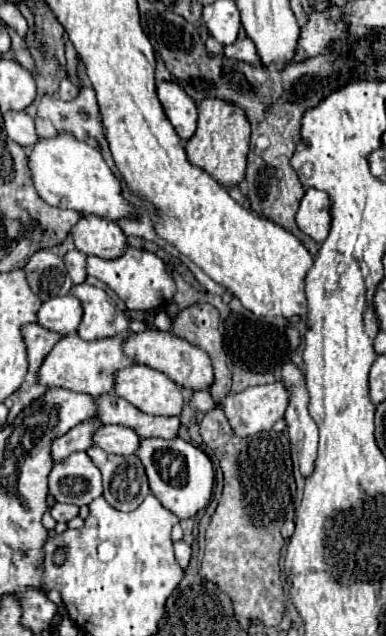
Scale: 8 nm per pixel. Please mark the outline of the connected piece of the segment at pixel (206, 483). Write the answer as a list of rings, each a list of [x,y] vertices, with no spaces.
[[[180,437],[142,439],[136,455],[146,469],[150,491],[170,513],[174,513],[178,519],[194,519],[198,511],[206,509],[214,487],[214,469],[212,461],[202,449],[186,443]]]

